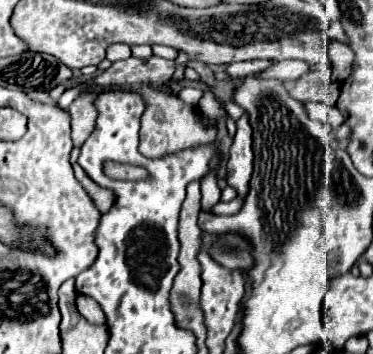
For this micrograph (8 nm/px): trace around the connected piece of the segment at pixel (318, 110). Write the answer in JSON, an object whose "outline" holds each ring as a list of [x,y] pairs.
{"outline":[[[304,103],[308,109],[308,115],[316,121],[326,121],[328,117],[328,107],[324,103]]]}

